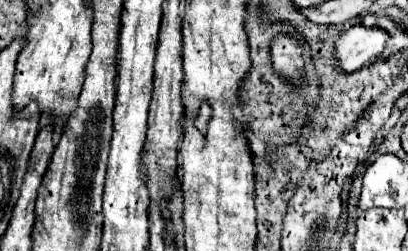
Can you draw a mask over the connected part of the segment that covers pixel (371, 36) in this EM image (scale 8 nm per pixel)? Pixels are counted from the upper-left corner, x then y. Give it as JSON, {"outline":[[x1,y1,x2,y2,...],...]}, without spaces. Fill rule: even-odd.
{"outline":[[353,25,335,43,337,61,341,71,355,71,365,63,373,61,387,45,391,35,381,27]]}

